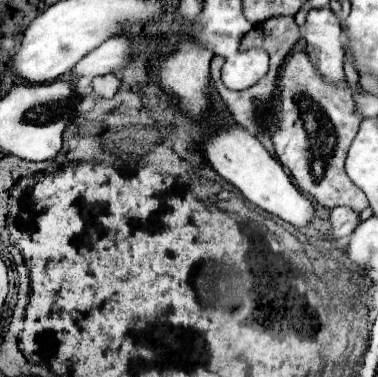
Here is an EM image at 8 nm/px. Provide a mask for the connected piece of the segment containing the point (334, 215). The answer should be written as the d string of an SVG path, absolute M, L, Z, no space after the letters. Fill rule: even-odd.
M338 206L330 212L328 216L328 222L330 222L330 234L324 236L326 240L342 240L342 238L348 238L354 228L358 226L358 214L350 208L344 208L344 206Z

